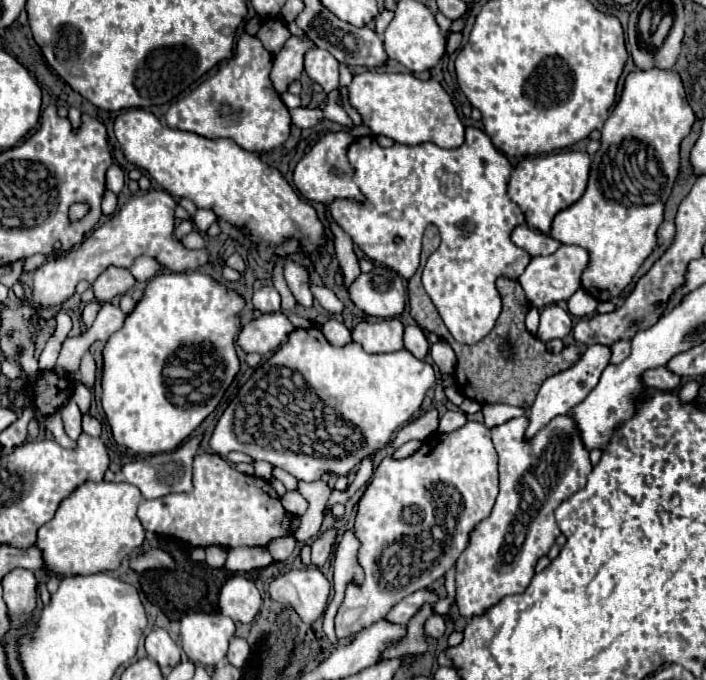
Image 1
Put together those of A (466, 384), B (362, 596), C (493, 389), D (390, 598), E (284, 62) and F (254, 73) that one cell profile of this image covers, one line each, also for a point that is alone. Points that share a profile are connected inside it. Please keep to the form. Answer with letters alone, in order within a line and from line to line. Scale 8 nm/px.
A C
B D
E
F

